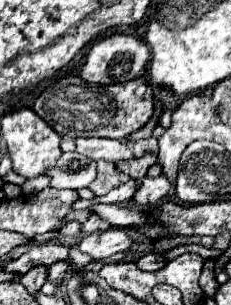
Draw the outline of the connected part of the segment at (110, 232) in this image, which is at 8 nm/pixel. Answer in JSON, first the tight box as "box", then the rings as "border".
{"box":[78,227,134,261],"border":[[[110,227],[102,233],[94,233],[94,235],[86,235],[82,239],[82,243],[78,245],[78,249],[86,255],[90,255],[94,261],[106,259],[114,253],[120,251],[128,251],[134,245],[134,239],[130,237],[130,229],[126,227]]]}

